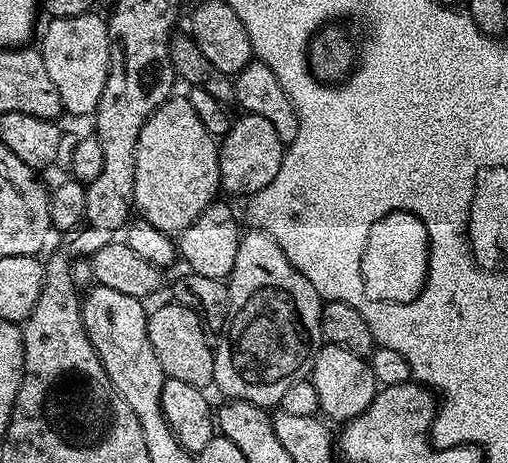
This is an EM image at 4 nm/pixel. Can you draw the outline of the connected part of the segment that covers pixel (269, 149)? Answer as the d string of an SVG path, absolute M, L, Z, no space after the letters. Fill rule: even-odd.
M241 113L233 121L227 134L219 139L220 148L220 185L232 194L251 196L261 193L274 176L278 176L278 168L282 168L282 160L286 143L274 132L270 120L262 120L262 116Z

